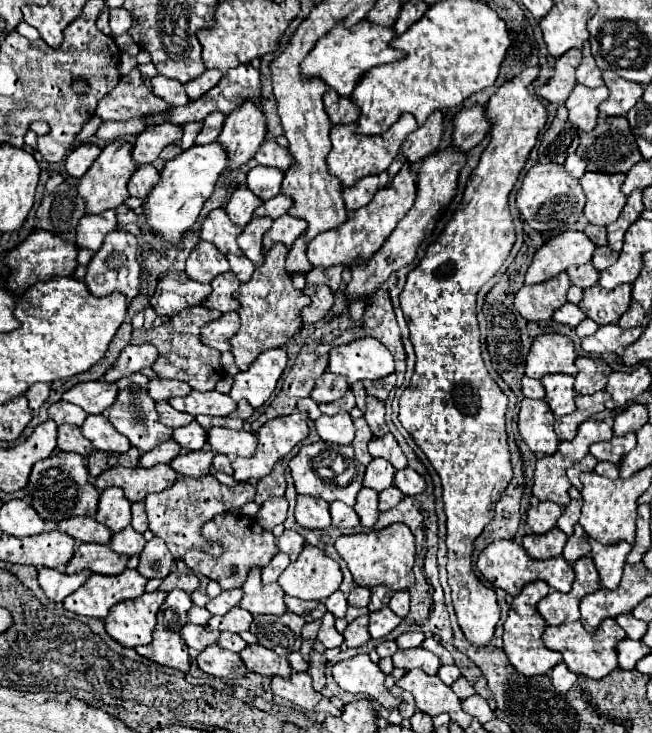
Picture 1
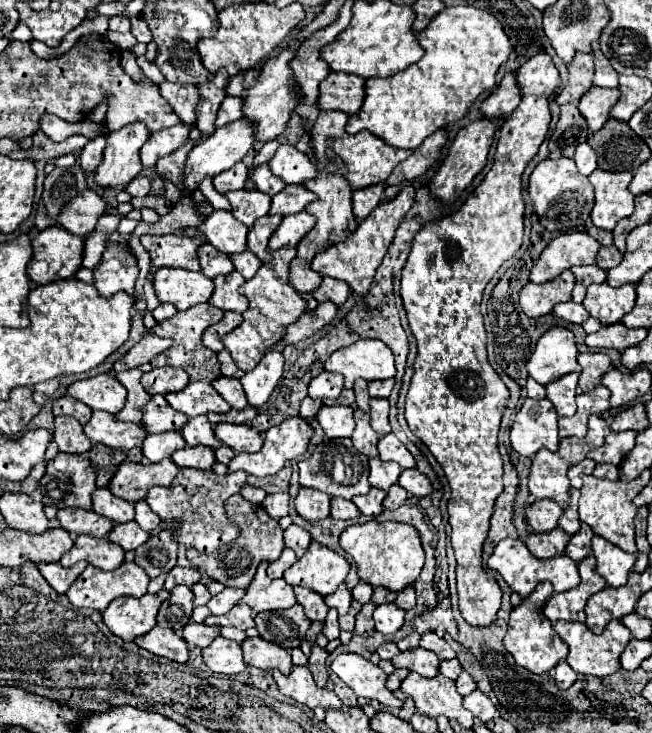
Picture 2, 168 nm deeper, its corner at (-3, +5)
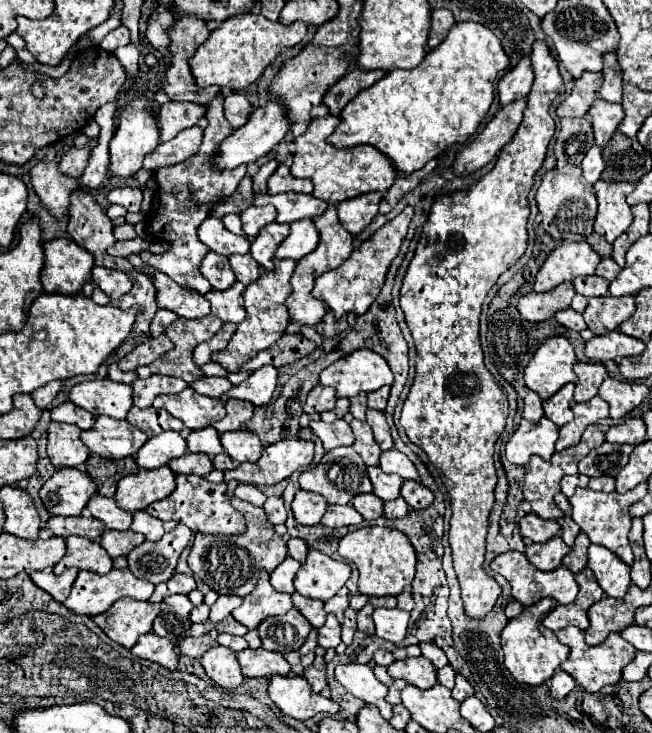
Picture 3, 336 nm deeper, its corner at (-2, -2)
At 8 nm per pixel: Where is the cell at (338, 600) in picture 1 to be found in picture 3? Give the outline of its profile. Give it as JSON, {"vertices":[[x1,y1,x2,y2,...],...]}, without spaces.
{"vertices":[[343,587,333,599,325,601,325,611,327,611,327,613,333,613,339,623,343,621,343,611,345,611,347,607,349,607,349,591,347,591,347,587]]}

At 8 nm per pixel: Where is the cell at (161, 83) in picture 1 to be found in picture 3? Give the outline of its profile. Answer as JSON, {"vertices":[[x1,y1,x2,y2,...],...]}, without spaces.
{"vertices":[[167,101,161,105,161,141,173,139,179,131,197,125,197,121,205,115,203,105,187,103,187,101]]}

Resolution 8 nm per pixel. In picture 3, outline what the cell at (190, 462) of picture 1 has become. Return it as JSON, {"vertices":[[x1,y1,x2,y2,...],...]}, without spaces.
{"vertices":[[185,453,183,457,171,459,169,467,173,473,193,473,199,477,207,477,213,471,213,463,205,453]]}

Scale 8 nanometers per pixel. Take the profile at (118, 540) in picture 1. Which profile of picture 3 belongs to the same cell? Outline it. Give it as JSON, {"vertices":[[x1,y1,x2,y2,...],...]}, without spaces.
{"vertices":[[107,529,101,537,101,545,105,547,105,551,115,559,121,555,129,555,135,547,139,547,145,541,143,535,135,533,135,531,113,531]]}

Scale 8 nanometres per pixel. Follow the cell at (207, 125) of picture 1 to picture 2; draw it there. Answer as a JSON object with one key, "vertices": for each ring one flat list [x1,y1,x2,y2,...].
{"vertices":[[226,96,220,110,218,110,218,118,216,118,216,128,222,128,228,122,234,122,242,116,242,98,236,96]]}

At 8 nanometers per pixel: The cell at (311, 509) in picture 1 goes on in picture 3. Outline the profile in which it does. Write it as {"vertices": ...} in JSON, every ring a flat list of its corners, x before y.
{"vertices":[[299,489,295,493,291,509,293,509,295,519,301,525,317,525,321,521,321,517,325,515,327,501,321,495,317,495,317,493,309,493,309,491]]}

